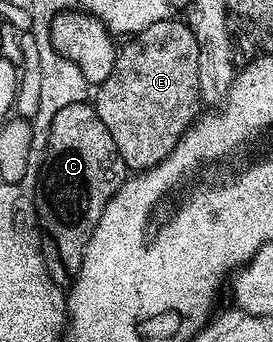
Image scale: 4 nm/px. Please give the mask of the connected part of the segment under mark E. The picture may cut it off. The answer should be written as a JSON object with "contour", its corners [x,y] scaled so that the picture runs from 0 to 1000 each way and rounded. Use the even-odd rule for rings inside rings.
{"contour":[[[608,53],[484,102],[462,123],[469,129],[454,140],[447,132],[432,143],[399,228],[385,228],[385,240],[344,260],[341,301],[355,345],[385,357],[385,380],[399,380],[414,415],[429,415],[436,459],[484,506],[498,506],[586,480],[626,447],[634,427],[648,427],[648,415],[700,371],[733,325],[722,111],[707,111],[696,67],[670,61],[667,70],[656,58]]]}

